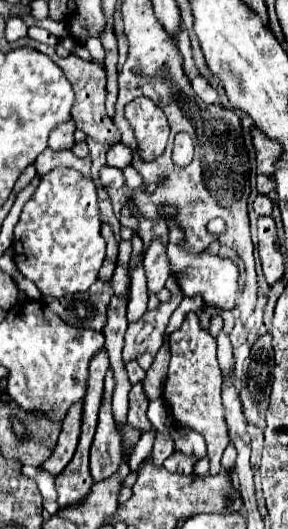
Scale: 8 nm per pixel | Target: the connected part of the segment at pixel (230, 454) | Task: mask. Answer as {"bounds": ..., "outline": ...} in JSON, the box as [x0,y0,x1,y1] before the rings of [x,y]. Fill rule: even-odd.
{"bounds":[222,444,236,476],"outline":[[[230,444],[230,446],[224,450],[224,456],[222,456],[222,470],[228,472],[230,476],[234,474],[234,460],[236,460],[236,450],[234,450],[234,446]]]}

